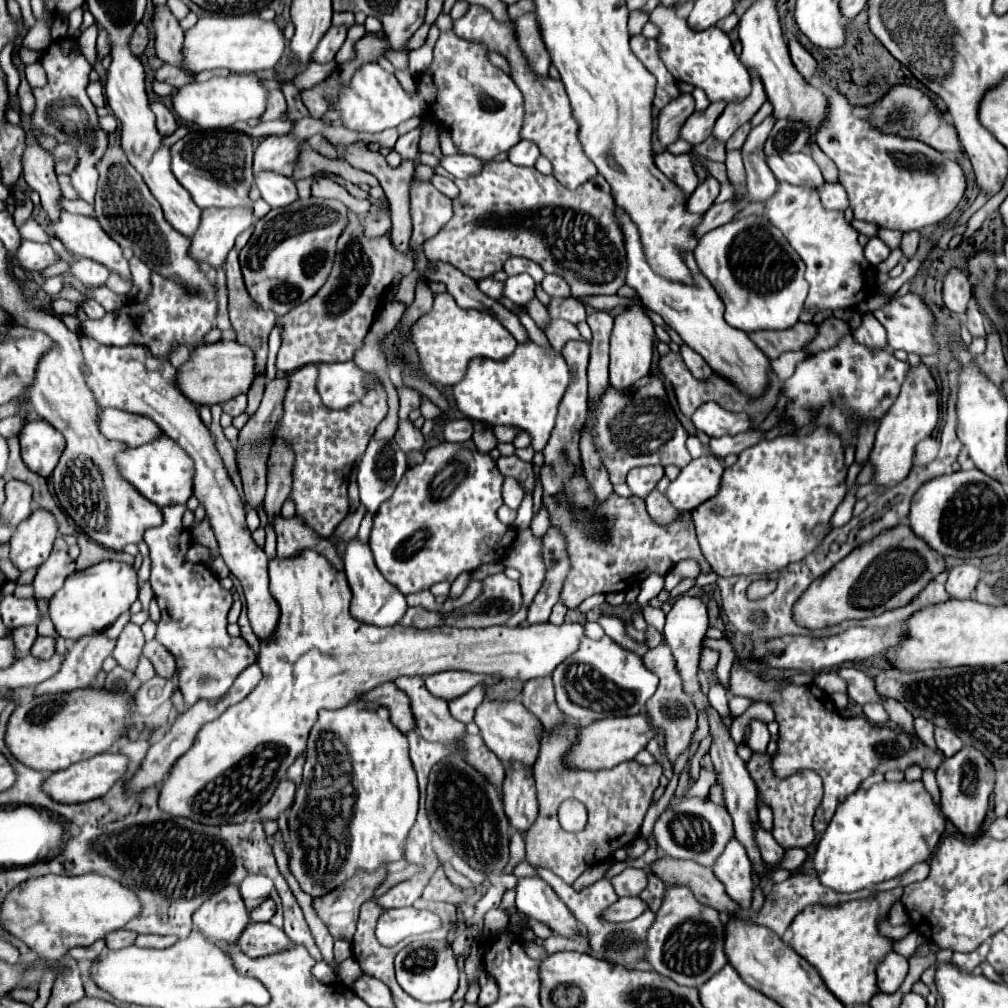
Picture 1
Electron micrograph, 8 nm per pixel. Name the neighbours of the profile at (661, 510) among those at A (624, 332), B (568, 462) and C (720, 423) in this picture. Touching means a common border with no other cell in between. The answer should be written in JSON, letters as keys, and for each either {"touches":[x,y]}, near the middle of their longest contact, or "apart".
{"A":"apart","B":{"touches":[652,517]},"C":"apart"}

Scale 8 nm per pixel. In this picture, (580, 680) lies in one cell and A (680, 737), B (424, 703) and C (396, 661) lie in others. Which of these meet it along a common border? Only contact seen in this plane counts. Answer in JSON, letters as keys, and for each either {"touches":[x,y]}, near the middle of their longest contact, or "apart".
{"A":{"touches":[657,680]},"B":"apart","C":{"touches":[570,656]}}

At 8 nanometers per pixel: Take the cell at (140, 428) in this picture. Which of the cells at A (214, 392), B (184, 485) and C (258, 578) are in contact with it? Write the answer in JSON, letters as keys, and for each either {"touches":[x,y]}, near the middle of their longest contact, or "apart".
{"A":"apart","B":{"touches":[144,443]},"C":{"touches":[135,414]}}

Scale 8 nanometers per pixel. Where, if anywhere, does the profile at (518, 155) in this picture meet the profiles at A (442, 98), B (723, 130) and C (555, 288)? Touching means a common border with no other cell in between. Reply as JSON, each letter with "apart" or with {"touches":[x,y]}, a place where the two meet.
{"A":{"touches":[514,146]},"B":"apart","C":"apart"}

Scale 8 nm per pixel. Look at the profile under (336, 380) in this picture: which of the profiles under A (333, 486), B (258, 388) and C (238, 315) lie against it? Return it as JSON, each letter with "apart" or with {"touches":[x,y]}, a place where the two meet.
{"A":{"touches":[337,408]},"B":"apart","C":"apart"}

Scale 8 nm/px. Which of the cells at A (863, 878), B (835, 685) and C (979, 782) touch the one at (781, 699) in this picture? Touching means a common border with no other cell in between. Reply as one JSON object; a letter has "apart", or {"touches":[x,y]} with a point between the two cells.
{"A":{"touches":[836,809]},"B":{"touches":[821,689]},"C":{"touches":[940,764]}}

